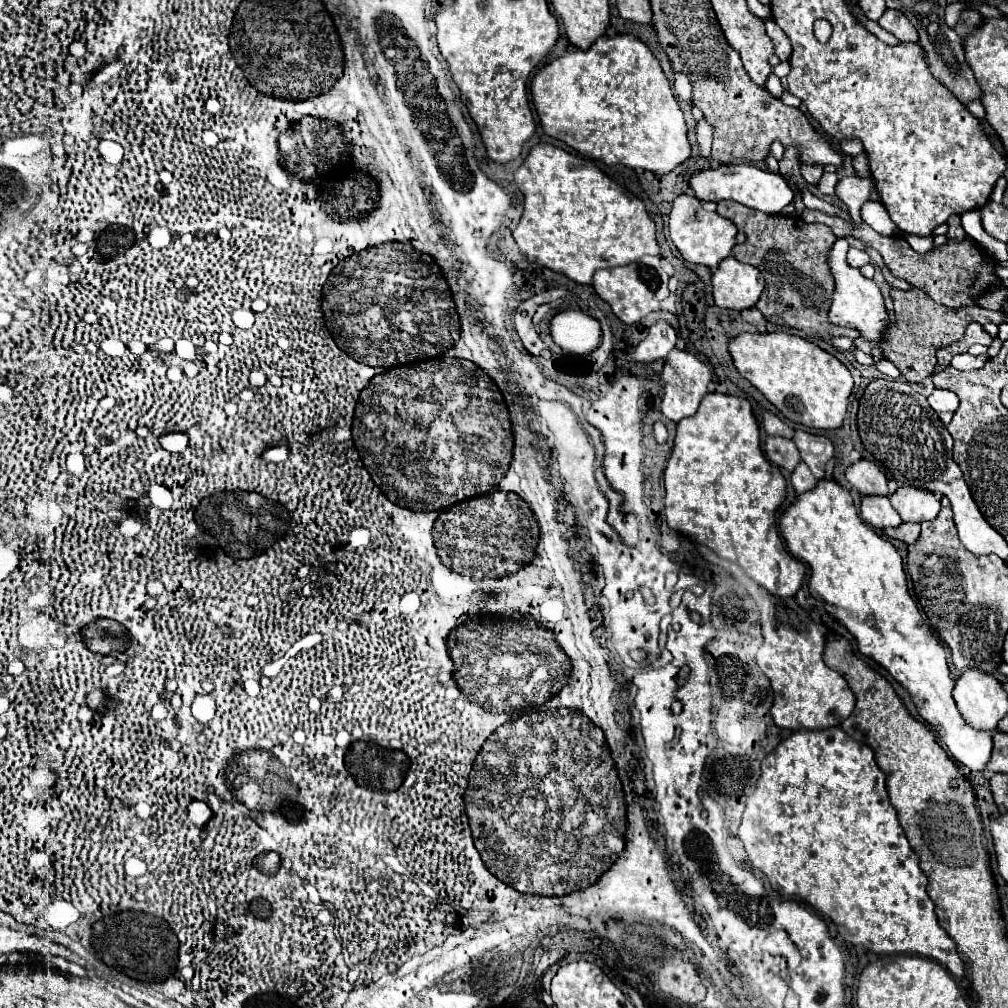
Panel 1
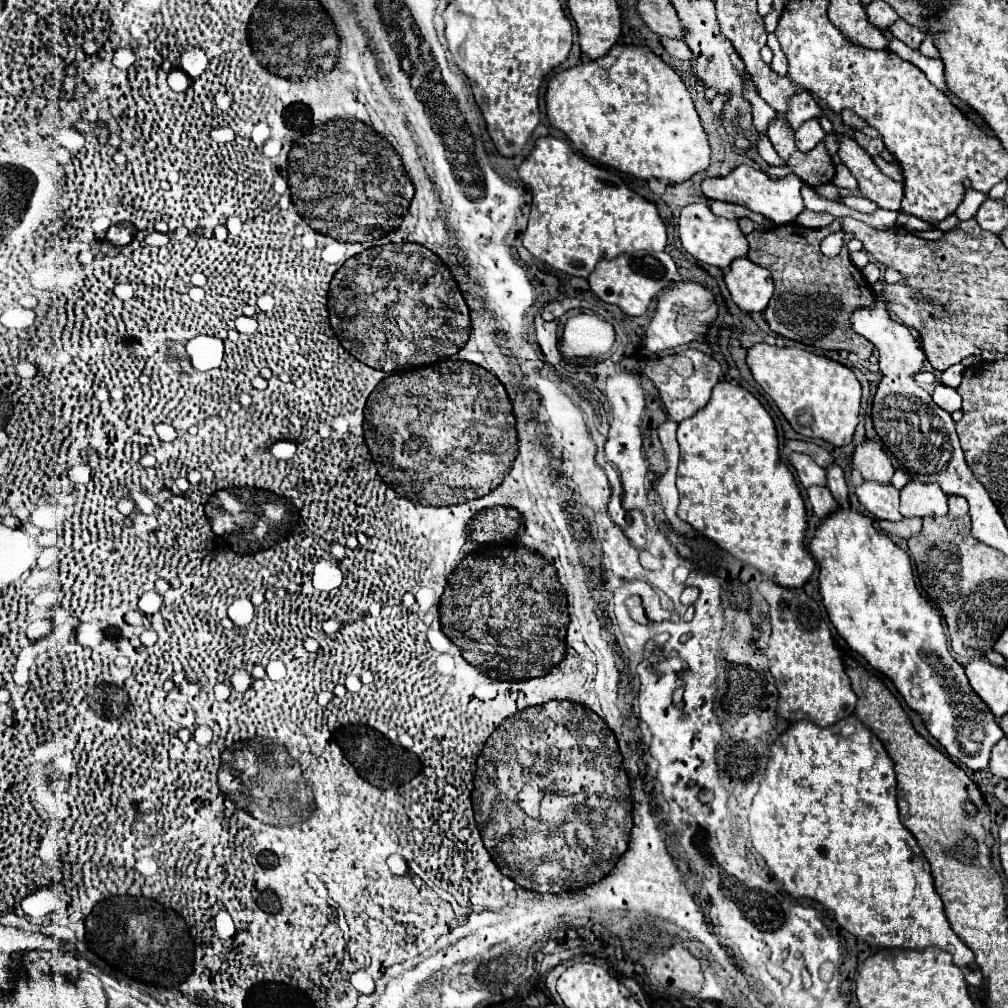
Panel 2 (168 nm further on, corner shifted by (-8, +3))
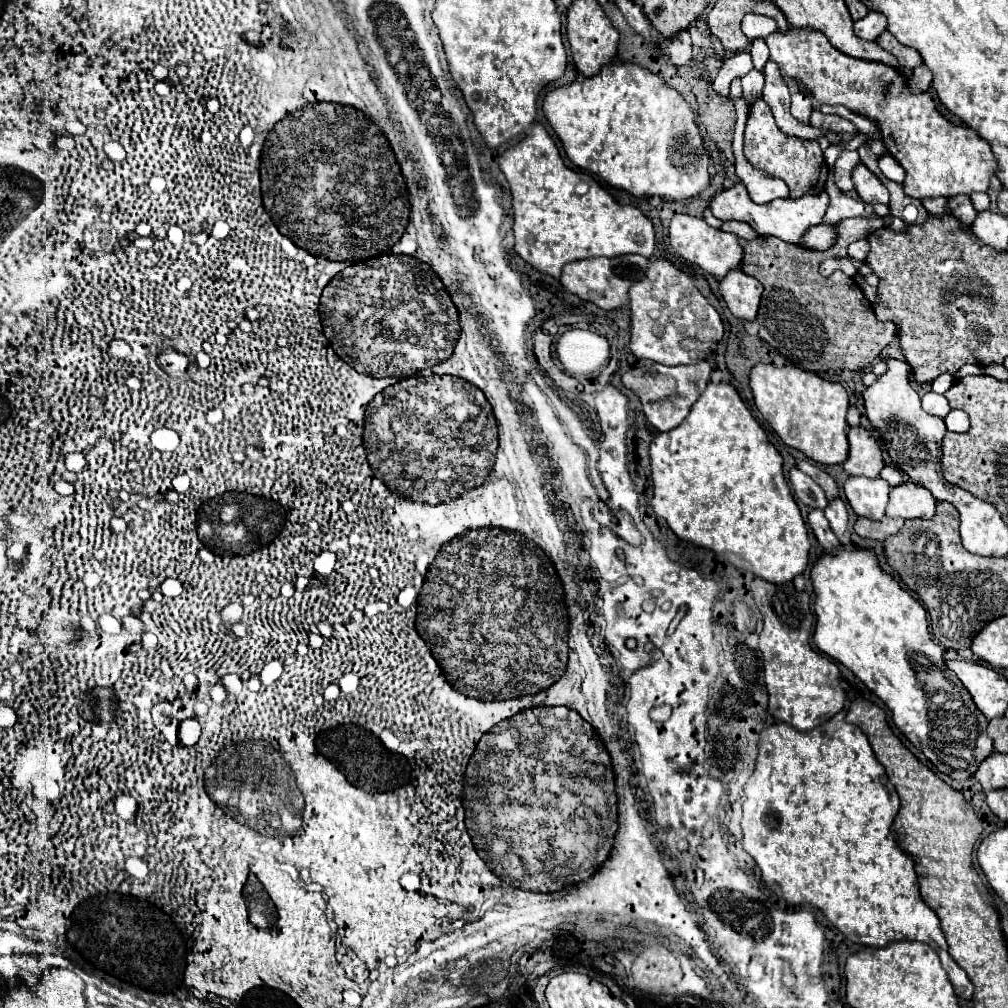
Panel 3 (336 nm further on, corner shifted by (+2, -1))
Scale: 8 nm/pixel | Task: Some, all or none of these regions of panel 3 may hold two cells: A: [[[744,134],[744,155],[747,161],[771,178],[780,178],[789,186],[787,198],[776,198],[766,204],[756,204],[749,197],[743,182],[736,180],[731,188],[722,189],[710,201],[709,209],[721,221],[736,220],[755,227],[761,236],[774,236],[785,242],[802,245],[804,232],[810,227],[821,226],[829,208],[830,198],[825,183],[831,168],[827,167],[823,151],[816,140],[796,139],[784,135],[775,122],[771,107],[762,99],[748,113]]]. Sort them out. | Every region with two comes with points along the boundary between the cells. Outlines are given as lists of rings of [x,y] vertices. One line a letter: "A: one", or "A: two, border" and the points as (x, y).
A: two, border (824, 191), (814, 195), (805, 194), (797, 198), (787, 197)

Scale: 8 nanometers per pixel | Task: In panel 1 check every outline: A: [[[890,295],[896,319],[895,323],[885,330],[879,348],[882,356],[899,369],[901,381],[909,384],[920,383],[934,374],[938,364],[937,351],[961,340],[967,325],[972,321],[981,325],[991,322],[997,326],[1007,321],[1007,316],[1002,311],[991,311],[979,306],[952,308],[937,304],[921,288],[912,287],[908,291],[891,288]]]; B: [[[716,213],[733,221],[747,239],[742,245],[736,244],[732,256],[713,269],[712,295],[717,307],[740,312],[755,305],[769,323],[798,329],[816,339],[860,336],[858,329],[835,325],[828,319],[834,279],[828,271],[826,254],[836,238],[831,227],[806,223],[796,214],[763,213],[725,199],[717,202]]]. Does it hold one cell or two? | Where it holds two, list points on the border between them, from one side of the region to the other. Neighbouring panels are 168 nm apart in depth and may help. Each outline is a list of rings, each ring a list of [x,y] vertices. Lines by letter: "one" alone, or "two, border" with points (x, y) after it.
A: one
B: two, border (732, 256), (739, 261), (752, 264), (763, 277), (763, 289), (755, 305)

